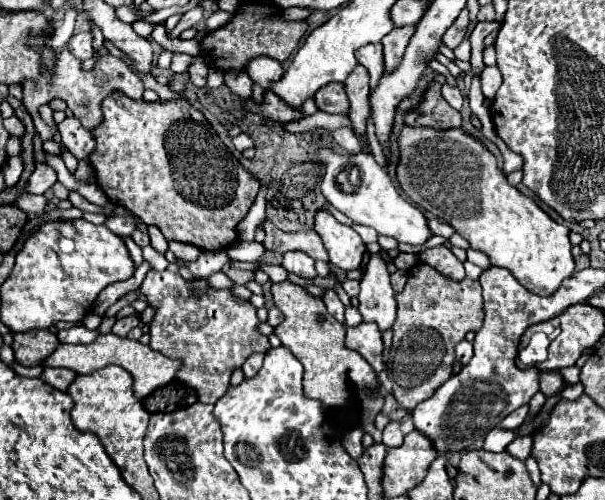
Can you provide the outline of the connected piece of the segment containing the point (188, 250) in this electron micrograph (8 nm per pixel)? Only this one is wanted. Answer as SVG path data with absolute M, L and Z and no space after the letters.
M169 241L168 249L172 251L178 259L182 259L183 261L194 261L194 259L198 259L200 253L202 253L202 249L194 247L194 245L190 245L190 243L177 241Z

